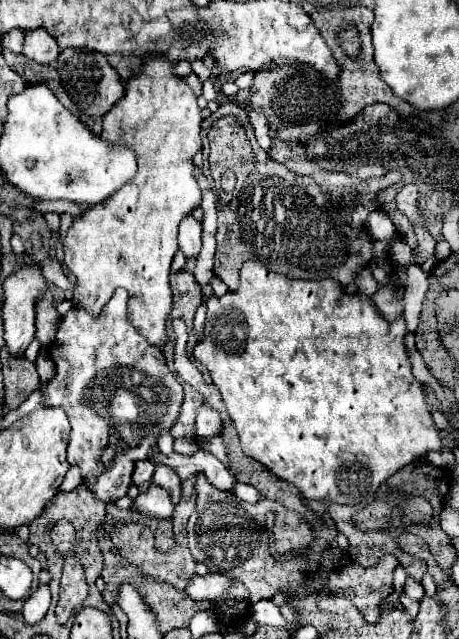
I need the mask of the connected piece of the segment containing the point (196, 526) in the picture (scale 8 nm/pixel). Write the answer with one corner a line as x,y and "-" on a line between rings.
200,476
196,480
196,492
196,510
188,520
188,542
196,562
216,560
228,564
228,574
232,578
242,580
248,586
250,602
256,602
260,598
272,598
272,594
284,588
286,584
296,582
298,586
304,580
308,562
302,556
279,563
268,554
268,530
264,530
264,526
266,512
270,512
270,502
246,504
234,494
222,492
216,486
212,486
206,480
206,476

